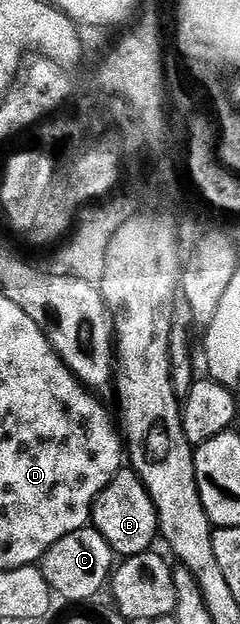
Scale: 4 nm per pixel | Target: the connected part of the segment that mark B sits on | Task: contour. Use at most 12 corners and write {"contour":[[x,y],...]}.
{"contour":[[117,471],[91,522],[121,558],[148,553],[160,531],[137,472]]}

